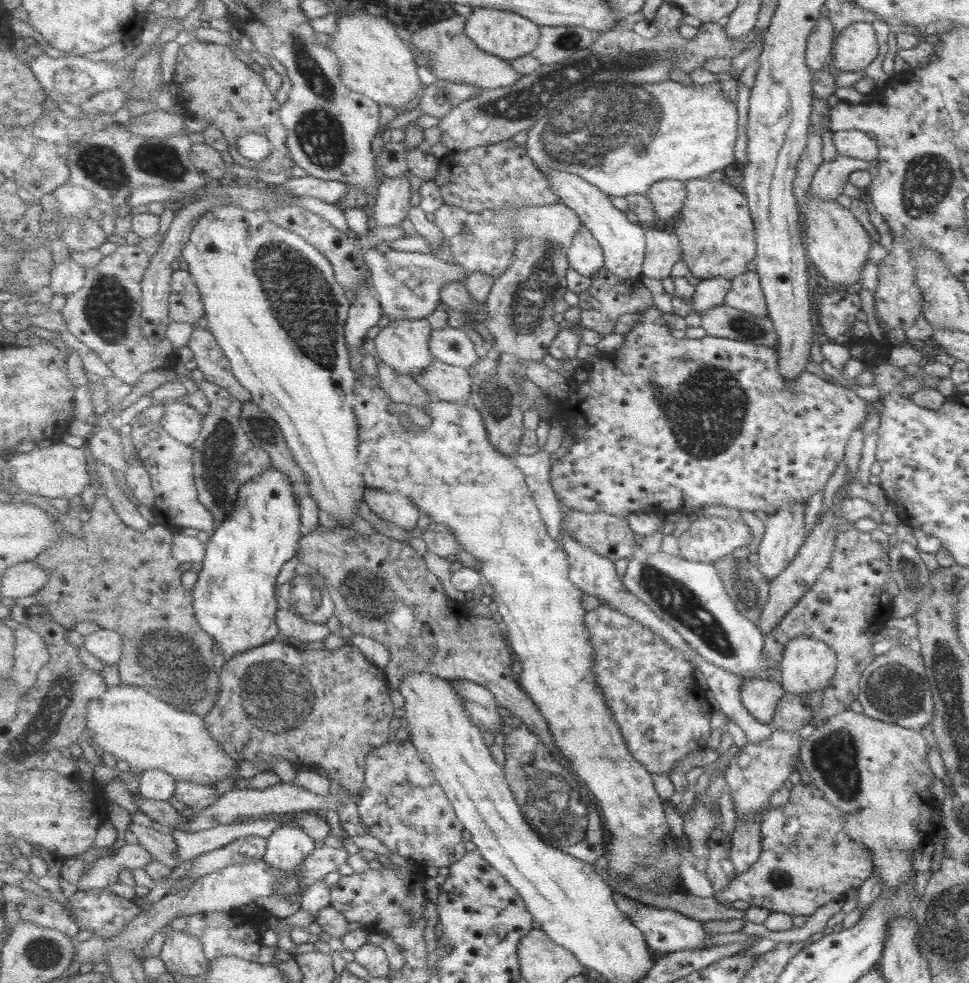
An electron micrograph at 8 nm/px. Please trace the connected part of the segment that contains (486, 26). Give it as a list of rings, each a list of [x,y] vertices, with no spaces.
[[[473,8],[471,16],[466,20],[466,34],[475,45],[489,54],[507,61],[526,57],[533,54],[542,37],[541,27],[525,15],[515,14],[514,11],[498,10],[497,8]]]

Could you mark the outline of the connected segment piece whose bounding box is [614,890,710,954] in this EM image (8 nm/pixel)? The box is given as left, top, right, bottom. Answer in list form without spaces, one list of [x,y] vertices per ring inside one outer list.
[[[615,890],[614,897],[619,908],[625,913],[628,919],[631,919],[639,930],[643,931],[646,936],[646,942],[651,949],[663,954],[675,953],[678,951],[701,951],[706,949],[705,939],[709,939],[710,934],[704,931],[701,922],[695,921],[675,910],[659,909],[649,904],[640,903],[638,900],[632,899]]]

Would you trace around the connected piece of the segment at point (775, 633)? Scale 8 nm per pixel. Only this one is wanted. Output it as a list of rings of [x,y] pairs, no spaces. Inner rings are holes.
[[[856,530],[838,534],[827,566],[795,606],[769,632],[763,634],[762,653],[770,664],[780,663],[784,644],[792,638],[818,639],[836,653],[834,675],[830,684],[821,690],[823,701],[809,722],[815,727],[849,708],[851,701],[858,698],[860,674],[875,657],[871,645],[876,637],[884,633],[884,623],[892,612],[891,597],[899,594],[888,565],[888,548],[896,543],[897,538],[892,534],[862,534]]]

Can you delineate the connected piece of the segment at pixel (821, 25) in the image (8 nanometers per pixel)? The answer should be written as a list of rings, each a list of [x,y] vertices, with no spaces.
[[[827,18],[818,19],[813,26],[804,51],[804,62],[810,72],[822,69],[829,62],[832,51],[831,33],[833,30]]]

